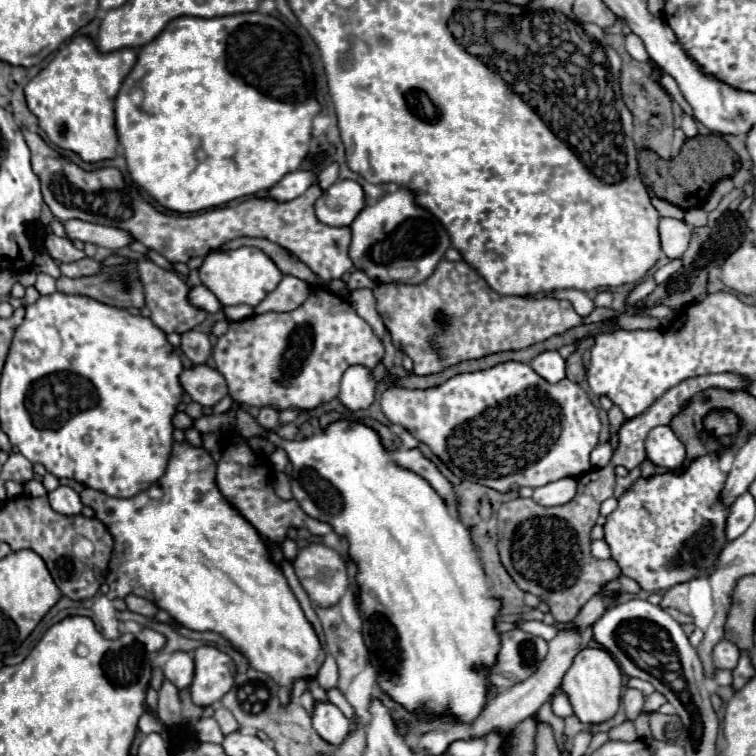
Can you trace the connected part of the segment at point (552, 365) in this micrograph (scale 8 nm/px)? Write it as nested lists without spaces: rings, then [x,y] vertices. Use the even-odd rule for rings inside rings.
[[[542,352],[530,362],[530,366],[548,382],[560,382],[562,378],[566,378],[564,358],[558,352]]]

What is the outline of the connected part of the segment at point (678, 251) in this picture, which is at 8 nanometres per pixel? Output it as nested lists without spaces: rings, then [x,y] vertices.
[[[660,218],[660,246],[662,246],[662,252],[674,260],[674,258],[680,258],[688,244],[690,244],[690,238],[692,238],[692,228],[682,222],[682,220],[674,220],[674,218]]]

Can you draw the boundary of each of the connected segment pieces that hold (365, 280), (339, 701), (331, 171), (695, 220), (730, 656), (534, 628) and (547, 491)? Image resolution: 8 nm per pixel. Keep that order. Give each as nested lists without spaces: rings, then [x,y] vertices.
[[[356,270],[356,272],[352,272],[350,276],[348,276],[348,286],[352,288],[352,290],[356,290],[356,288],[372,288],[376,282],[372,280],[372,278],[368,278],[362,270]]]
[[[328,688],[328,690],[326,690],[326,696],[328,696],[328,700],[330,700],[332,704],[336,704],[336,706],[344,712],[344,716],[346,716],[346,718],[350,718],[350,720],[352,720],[352,718],[356,716],[354,708],[348,704],[348,700],[340,694],[340,690],[338,690],[338,688]]]
[[[334,162],[334,164],[330,164],[328,168],[324,168],[320,174],[318,174],[318,186],[322,188],[322,190],[326,190],[326,188],[330,188],[336,180],[338,180],[338,164]]]
[[[692,208],[692,210],[686,210],[686,222],[688,222],[690,226],[706,226],[708,216],[706,216],[704,210]]]
[[[722,640],[720,644],[716,644],[716,648],[714,648],[714,664],[716,664],[716,668],[734,670],[736,664],[738,664],[738,658],[740,658],[740,650],[730,640]]]
[[[530,620],[530,622],[518,622],[518,628],[522,628],[524,632],[530,632],[534,636],[540,636],[544,640],[552,640],[556,636],[556,624],[544,624],[544,622],[536,622],[536,620]]]
[[[560,478],[552,484],[544,484],[534,490],[532,500],[540,506],[560,506],[574,498],[576,494],[576,478]]]

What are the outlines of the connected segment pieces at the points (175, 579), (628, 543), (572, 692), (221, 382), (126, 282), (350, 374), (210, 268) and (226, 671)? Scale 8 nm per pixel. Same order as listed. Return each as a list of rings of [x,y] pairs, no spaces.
[[[184,440],[174,442],[164,476],[132,498],[112,498],[92,488],[82,490],[82,504],[94,510],[98,520],[114,538],[106,574],[106,584],[110,586],[108,598],[114,600],[136,594],[154,602],[190,630],[212,630],[222,634],[250,660],[252,668],[274,678],[280,686],[280,700],[286,704],[292,682],[316,676],[326,652],[292,594],[282,570],[270,560],[264,540],[220,494],[214,484],[214,476],[216,462],[212,456],[202,446],[192,446]]]
[[[704,454],[694,458],[680,472],[664,472],[650,478],[640,476],[618,498],[616,510],[606,516],[604,540],[610,546],[612,560],[620,566],[620,576],[636,580],[648,592],[664,592],[684,580],[692,580],[692,576],[710,576],[714,572],[716,560],[728,542],[724,536],[728,508],[720,498],[728,474],[720,470],[718,462],[718,454]]]
[[[582,648],[574,660],[568,672],[562,678],[562,690],[568,694],[570,704],[574,708],[574,714],[582,722],[600,724],[608,718],[612,718],[620,704],[622,694],[622,672],[608,650],[604,648]]]
[[[208,364],[184,368],[180,372],[180,384],[184,392],[188,392],[192,400],[202,406],[214,406],[228,394],[224,376],[220,376],[220,372],[216,372]]]
[[[136,262],[100,266],[100,272],[82,278],[56,278],[58,292],[82,294],[116,308],[142,308],[144,286]]]
[[[360,364],[348,368],[348,372],[344,372],[342,384],[340,384],[342,404],[350,412],[368,408],[376,398],[376,384],[378,382],[374,380],[372,368],[364,368]]]
[[[236,248],[236,250],[210,250],[202,262],[202,266],[198,268],[198,276],[202,280],[202,284],[224,304],[224,306],[232,306],[232,304],[248,304],[248,306],[256,306],[258,302],[262,302],[266,298],[266,294],[270,294],[282,280],[282,272],[276,268],[276,264],[272,264],[272,260],[268,260],[268,256],[256,248]]]
[[[200,646],[194,662],[196,674],[190,686],[192,702],[202,708],[220,702],[234,684],[234,672],[230,668],[234,666],[232,658],[214,646]]]

